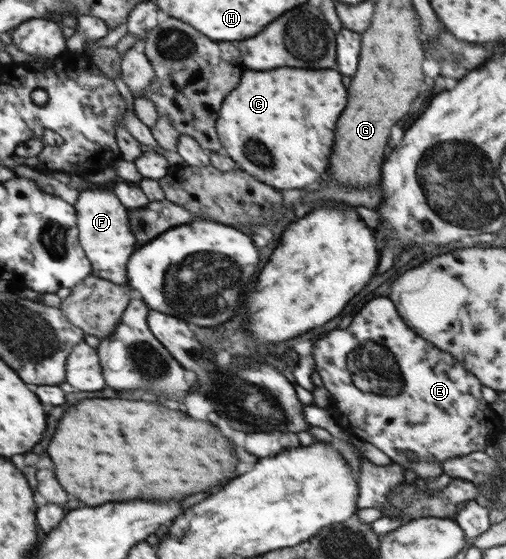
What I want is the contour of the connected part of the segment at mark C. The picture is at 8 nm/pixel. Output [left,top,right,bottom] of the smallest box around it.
[214,70,345,190]

